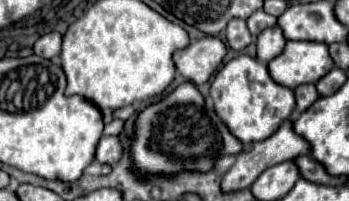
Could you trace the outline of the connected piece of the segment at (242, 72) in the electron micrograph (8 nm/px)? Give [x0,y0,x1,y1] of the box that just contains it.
[209,54,295,146]

